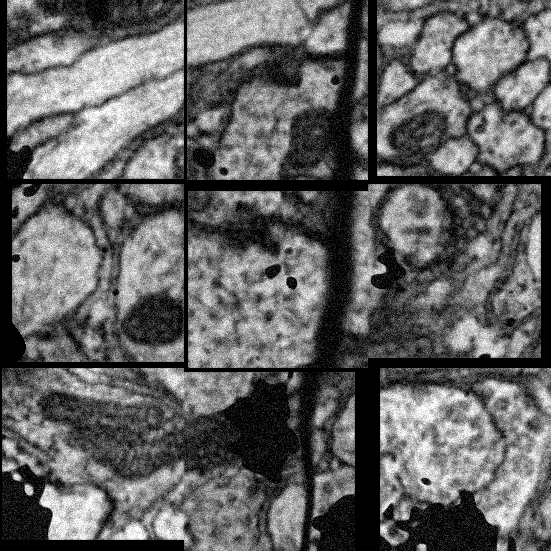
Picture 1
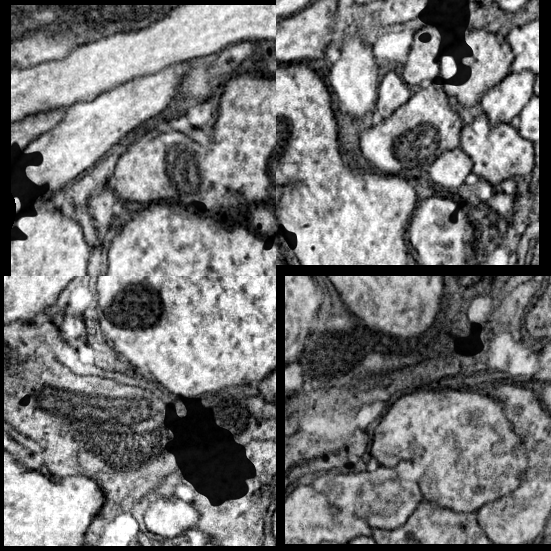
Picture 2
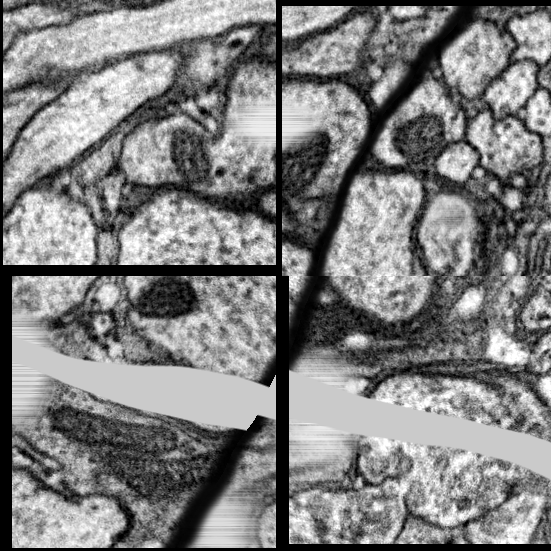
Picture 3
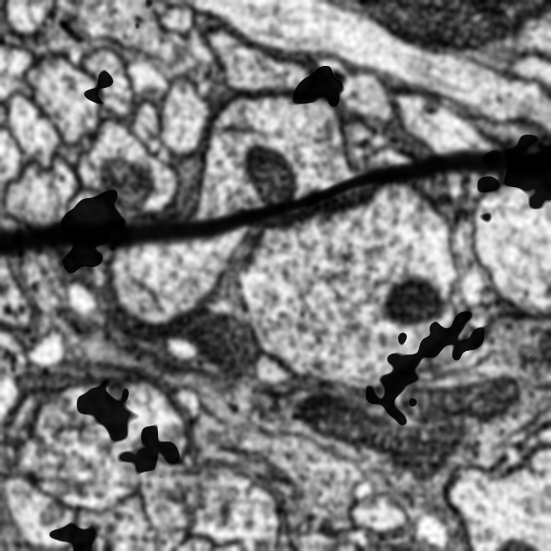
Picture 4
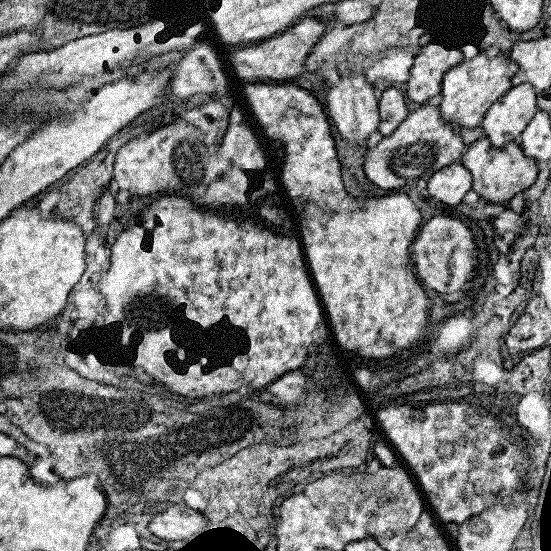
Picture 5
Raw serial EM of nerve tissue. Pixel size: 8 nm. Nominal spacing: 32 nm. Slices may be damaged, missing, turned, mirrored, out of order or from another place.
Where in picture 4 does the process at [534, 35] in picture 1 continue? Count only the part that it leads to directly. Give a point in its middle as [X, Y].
[6, 67]

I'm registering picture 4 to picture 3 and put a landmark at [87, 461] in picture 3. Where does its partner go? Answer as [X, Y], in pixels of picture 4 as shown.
[484, 434]

